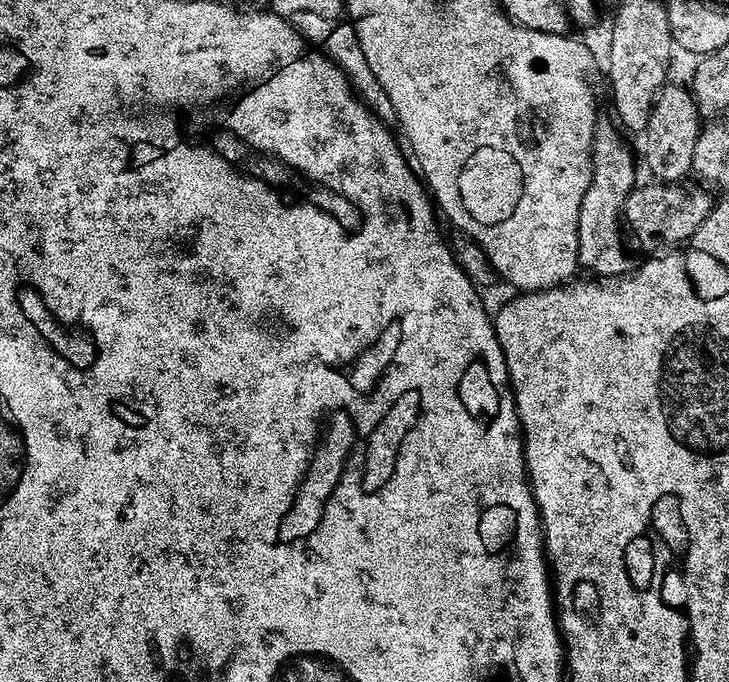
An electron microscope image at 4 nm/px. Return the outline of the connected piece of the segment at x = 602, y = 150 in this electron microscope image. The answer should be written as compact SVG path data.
M604 118L597 119L596 121L596 132L592 135L592 181L590 182L590 186L586 190L586 194L582 194L582 206L578 210L578 242L580 245L578 246L578 254L580 255L580 259L578 261L579 267L581 269L585 268L585 273L591 274L596 278L620 278L625 275L629 271L630 265L628 265L628 256L624 253L624 244L620 241L620 228L622 232L622 213L624 210L624 203L626 202L626 198L629 194L632 193L633 188L637 187L638 179L636 180L636 164L638 168L638 160L632 157L632 152L627 148L626 145L620 141L620 136L616 133L616 128L611 124L610 121L604 120Z

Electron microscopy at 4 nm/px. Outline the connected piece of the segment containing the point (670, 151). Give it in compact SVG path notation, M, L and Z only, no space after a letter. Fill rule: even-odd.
M672 82L665 83L664 87L660 89L659 92L656 93L656 99L652 102L652 109L650 110L650 114L648 115L648 124L643 130L642 139L644 139L644 160L642 156L642 164L649 168L650 171L653 172L655 179L660 182L678 182L682 176L689 175L692 172L692 163L694 162L694 146L698 142L698 138L700 137L700 129L702 127L702 117L700 115L700 108L696 104L696 98L692 94L691 87L685 86L684 88L680 84L672 84Z

